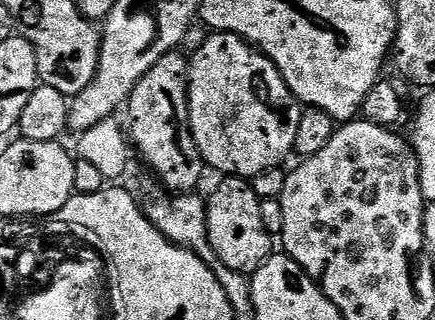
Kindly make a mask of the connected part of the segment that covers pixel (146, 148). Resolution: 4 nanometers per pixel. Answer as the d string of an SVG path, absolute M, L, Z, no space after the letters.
M179 51L167 52L146 75L136 83L132 97L128 99L126 112L132 115L130 140L144 155L152 172L172 194L196 192L200 179L206 173L206 165L194 146L192 131L188 125L188 70L190 60Z

